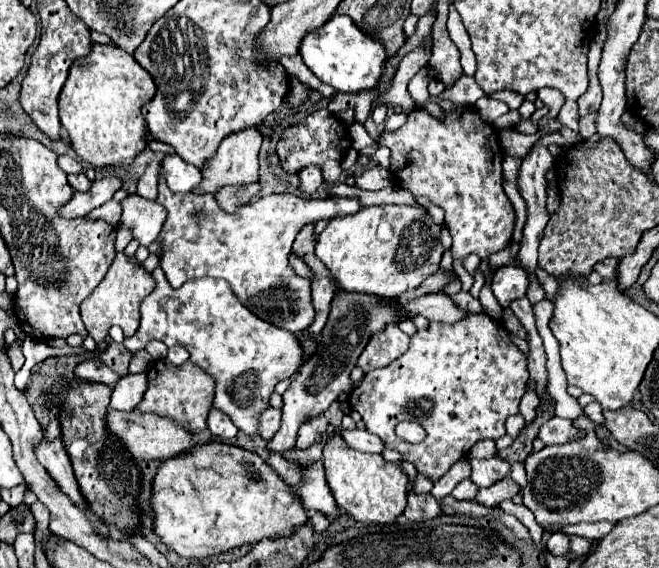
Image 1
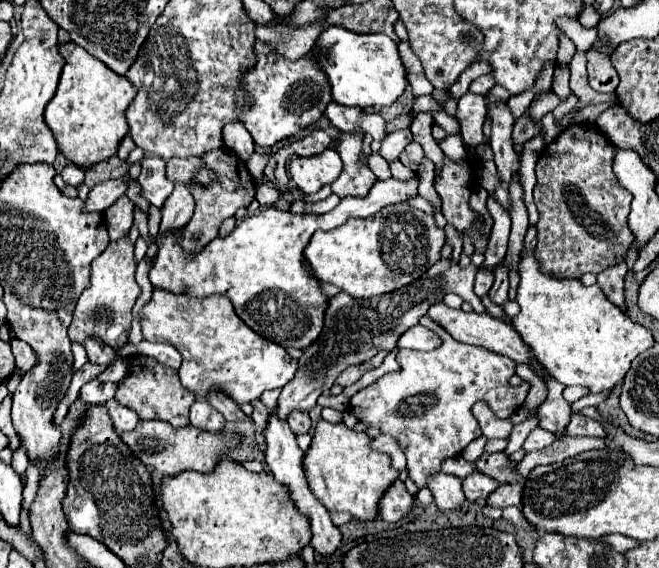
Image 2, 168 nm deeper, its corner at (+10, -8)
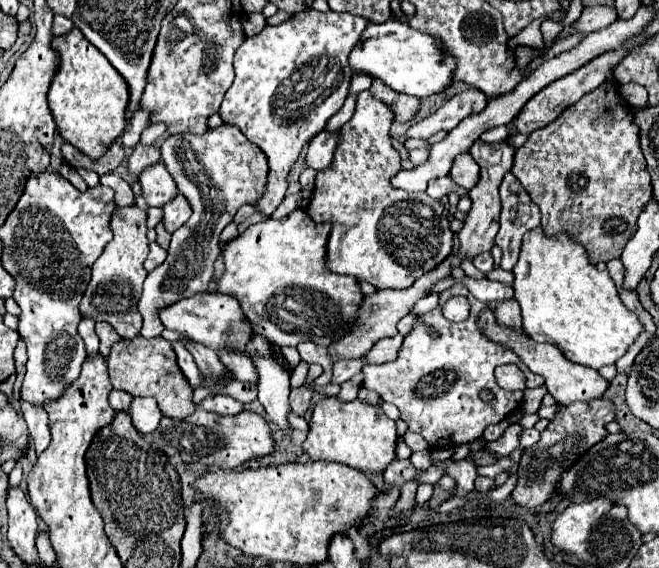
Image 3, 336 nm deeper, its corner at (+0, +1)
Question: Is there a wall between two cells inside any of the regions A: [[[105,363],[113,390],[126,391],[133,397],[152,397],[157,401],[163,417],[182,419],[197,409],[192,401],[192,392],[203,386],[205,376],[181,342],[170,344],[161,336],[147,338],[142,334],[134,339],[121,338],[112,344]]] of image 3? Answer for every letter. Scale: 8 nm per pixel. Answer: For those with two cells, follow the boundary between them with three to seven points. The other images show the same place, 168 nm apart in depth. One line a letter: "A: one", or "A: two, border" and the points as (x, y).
A: two, border (172, 344), (171, 347), (176, 357), (177, 367), (192, 390)

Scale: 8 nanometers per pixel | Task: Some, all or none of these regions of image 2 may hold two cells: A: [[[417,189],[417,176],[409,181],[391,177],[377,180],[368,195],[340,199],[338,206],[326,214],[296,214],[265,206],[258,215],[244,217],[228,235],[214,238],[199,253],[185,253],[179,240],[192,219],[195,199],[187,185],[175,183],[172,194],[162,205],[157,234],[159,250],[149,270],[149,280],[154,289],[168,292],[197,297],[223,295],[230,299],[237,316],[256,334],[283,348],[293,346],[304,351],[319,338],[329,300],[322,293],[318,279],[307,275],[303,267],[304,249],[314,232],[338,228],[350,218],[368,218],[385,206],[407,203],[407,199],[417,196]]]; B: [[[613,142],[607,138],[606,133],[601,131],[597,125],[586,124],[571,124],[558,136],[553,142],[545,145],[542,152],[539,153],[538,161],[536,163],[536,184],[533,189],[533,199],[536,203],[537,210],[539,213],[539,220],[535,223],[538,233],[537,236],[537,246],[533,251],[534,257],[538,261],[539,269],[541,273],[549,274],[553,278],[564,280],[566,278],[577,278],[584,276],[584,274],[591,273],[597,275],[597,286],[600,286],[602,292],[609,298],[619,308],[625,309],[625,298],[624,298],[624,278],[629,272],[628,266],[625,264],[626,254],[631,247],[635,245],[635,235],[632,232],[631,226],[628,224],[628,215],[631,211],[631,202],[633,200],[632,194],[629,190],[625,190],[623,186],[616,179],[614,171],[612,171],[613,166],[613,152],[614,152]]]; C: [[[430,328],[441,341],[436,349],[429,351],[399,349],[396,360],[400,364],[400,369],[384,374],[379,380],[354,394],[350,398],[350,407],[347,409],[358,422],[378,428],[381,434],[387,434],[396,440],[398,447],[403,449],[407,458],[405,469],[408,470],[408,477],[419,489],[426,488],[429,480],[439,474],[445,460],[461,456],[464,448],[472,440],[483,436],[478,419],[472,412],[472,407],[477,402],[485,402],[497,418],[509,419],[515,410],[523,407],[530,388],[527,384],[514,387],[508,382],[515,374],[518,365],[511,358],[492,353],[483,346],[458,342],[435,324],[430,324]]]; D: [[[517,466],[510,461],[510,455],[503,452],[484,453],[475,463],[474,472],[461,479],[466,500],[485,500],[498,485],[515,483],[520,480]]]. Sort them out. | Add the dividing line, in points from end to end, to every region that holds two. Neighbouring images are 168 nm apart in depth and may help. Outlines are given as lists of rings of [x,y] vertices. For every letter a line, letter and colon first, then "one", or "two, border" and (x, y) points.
A: two, border (183, 227), (168, 229), (158, 239)
B: two, border (624, 262), (620, 261), (607, 267), (597, 275)
C: one
D: two, border (474, 469), (485, 473), (499, 484)

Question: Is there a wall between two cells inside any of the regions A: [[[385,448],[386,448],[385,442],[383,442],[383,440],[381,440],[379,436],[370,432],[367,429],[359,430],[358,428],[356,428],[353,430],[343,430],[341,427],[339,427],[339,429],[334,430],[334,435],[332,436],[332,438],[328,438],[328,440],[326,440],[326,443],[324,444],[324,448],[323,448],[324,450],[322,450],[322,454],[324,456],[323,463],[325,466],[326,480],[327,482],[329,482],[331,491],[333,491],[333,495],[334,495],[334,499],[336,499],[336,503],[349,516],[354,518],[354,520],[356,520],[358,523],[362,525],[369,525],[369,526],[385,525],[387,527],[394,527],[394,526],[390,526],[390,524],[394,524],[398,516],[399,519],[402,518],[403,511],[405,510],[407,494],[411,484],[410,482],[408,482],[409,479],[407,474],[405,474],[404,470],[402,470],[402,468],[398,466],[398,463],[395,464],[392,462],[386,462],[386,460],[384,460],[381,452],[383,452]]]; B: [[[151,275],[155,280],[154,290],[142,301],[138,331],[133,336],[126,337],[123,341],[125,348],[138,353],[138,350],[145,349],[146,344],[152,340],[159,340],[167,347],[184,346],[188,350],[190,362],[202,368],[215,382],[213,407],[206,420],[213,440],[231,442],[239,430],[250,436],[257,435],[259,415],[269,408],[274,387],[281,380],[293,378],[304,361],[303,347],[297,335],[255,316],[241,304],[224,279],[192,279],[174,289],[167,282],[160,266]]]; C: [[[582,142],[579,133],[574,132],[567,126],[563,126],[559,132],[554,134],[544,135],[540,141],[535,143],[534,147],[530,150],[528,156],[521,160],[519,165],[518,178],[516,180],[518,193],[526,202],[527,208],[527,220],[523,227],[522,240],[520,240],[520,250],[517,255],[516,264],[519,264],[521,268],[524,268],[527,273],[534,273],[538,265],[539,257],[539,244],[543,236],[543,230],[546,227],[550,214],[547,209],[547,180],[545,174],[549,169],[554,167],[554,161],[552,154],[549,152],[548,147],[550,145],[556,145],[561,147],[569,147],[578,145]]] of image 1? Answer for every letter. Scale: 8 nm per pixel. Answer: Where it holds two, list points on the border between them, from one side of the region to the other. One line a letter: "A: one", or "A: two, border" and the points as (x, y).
A: two, border (339, 429), (339, 434), (352, 447), (366, 452), (380, 453)
B: two, border (213, 407), (221, 410), (239, 429)
C: one

